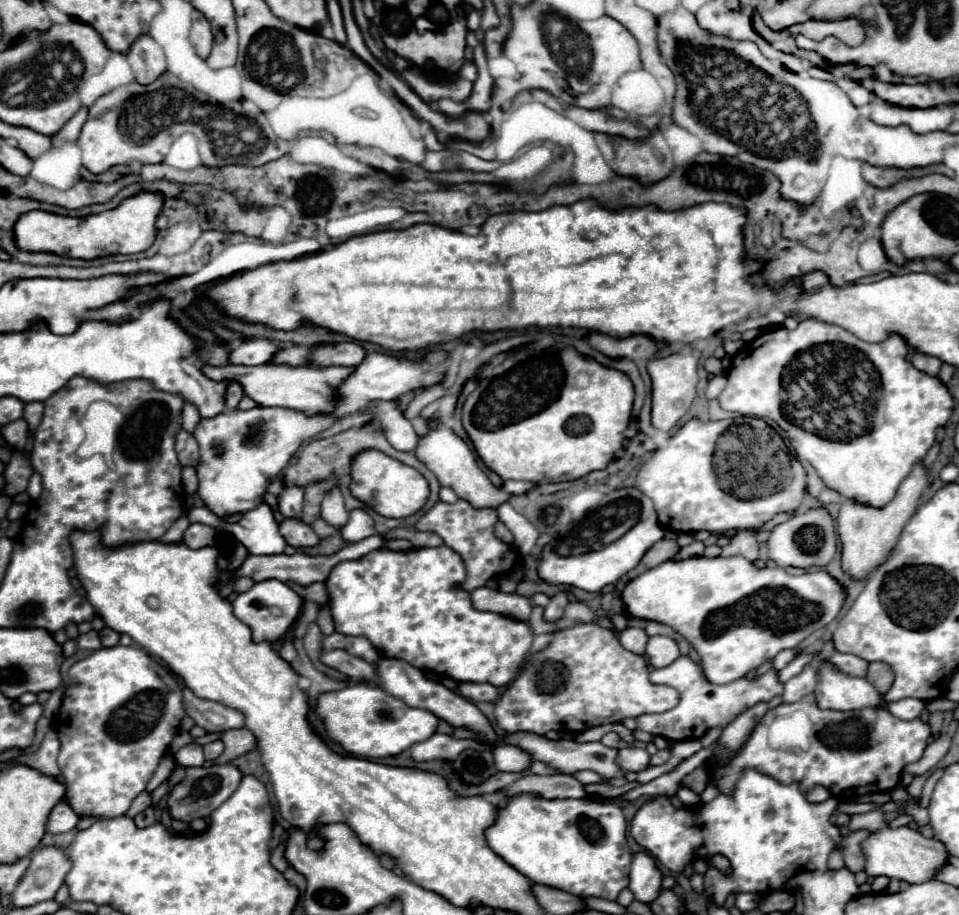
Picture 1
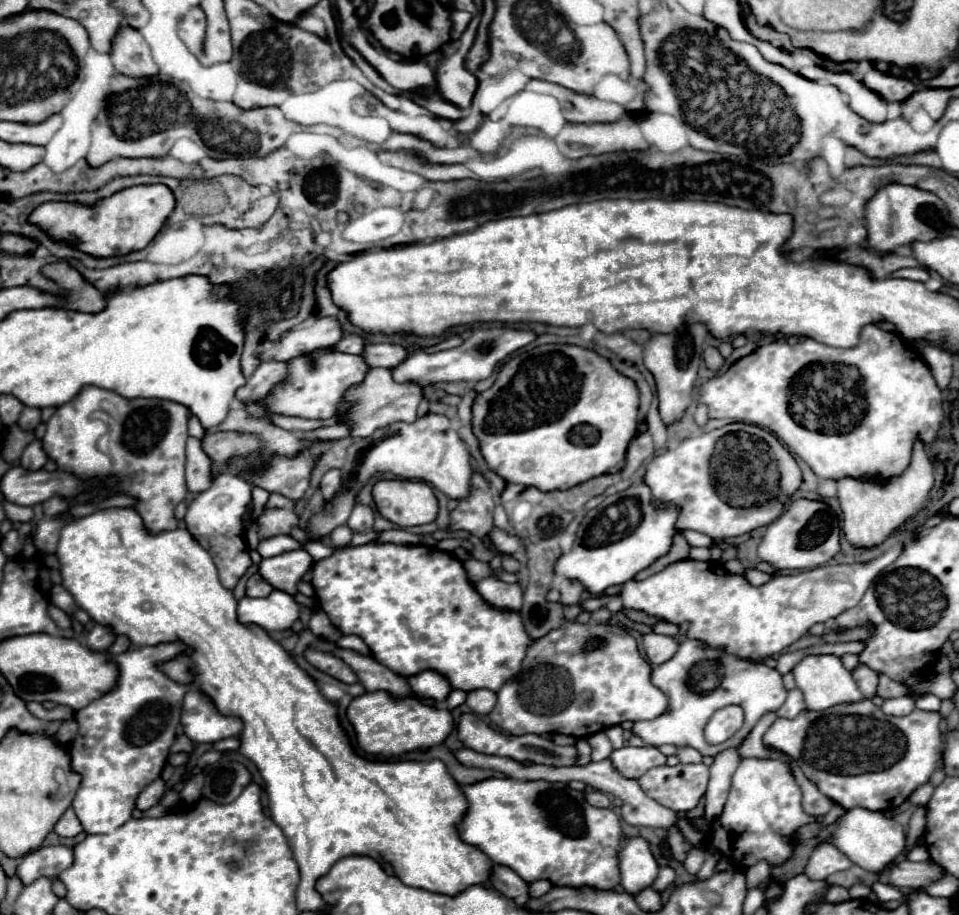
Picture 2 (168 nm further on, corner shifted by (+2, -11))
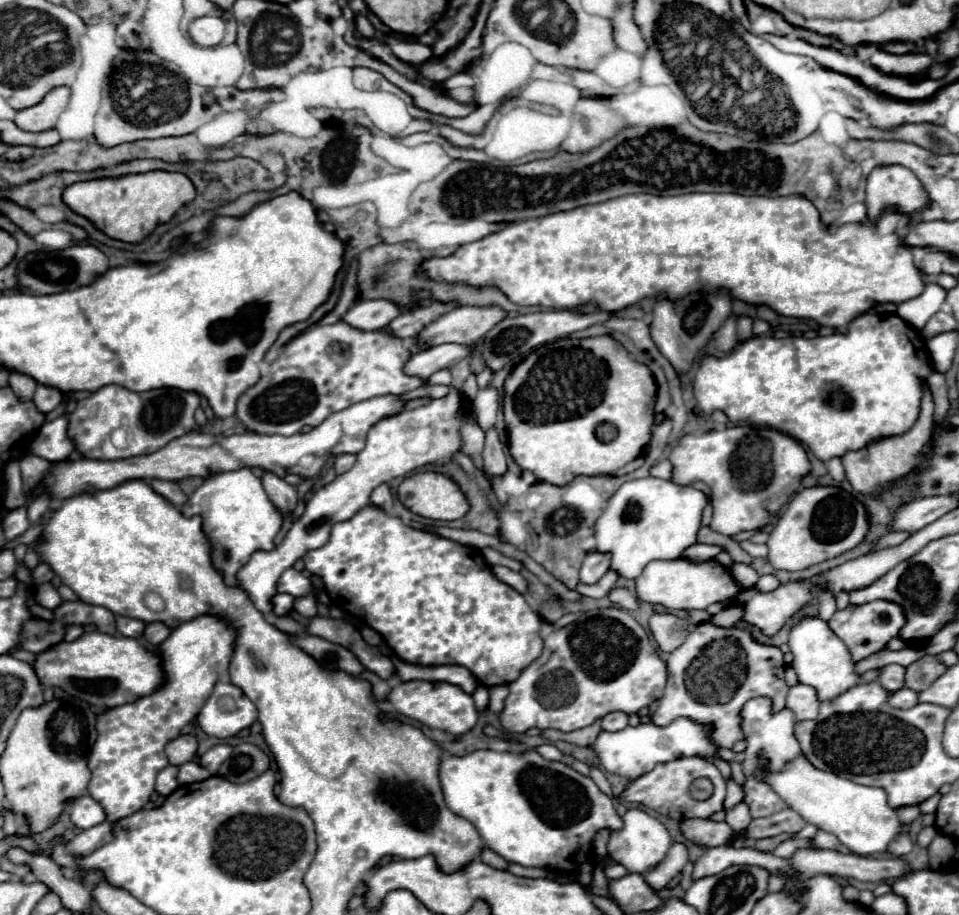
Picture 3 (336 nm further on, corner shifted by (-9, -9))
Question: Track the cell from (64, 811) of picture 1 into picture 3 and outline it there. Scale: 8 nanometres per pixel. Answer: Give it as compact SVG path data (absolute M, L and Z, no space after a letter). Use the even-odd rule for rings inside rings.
M90 794L76 798L68 806L68 814L70 814L70 820L74 822L74 826L78 826L80 830L92 828L106 820L106 812L104 812L102 804L98 804Z

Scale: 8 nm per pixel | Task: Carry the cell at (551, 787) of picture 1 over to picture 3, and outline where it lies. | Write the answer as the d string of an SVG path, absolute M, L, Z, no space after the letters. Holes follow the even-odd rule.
M678 758L678 760L672 760L672 762L664 762L664 764L658 764L652 772L636 778L624 792L622 792L622 800L626 802L638 802L638 804L644 804L646 808L652 808L656 810L658 814L664 814L664 816L670 816L670 818L676 818L676 820L690 820L690 818L710 818L714 812L720 812L722 810L722 804L724 804L724 796L726 796L726 780L722 778L720 770L710 762L710 760L704 760L704 758ZM696 778L710 778L714 782L714 794L704 800L704 802L698 802L690 796L688 788L692 784L692 780Z

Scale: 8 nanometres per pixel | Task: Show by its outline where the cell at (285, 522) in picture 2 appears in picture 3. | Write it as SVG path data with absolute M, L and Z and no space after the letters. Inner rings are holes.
M264 472L262 474L262 486L264 486L268 498L280 510L286 510L286 512L294 510L294 504L298 502L298 496L296 496L294 486L290 486L288 482L284 482L284 478L276 476L274 472Z

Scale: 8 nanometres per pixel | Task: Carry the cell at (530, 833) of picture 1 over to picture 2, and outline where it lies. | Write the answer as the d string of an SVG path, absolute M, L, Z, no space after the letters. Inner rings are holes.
M489 778L473 786L461 786L467 802L469 814L461 822L461 838L485 852L493 864L501 864L517 872L527 884L537 880L549 880L553 886L583 888L591 886L595 890L611 890L619 884L619 850L623 846L621 820L609 808L593 808L585 804L581 792L567 788L565 784L551 782L519 782L513 778Z

